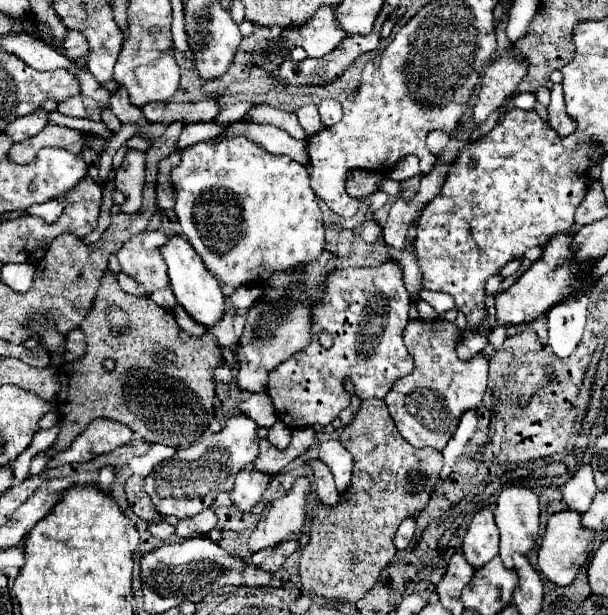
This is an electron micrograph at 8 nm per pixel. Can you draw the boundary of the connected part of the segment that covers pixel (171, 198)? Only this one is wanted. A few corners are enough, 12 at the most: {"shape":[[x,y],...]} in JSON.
{"shape":[[167,157],[159,163],[157,203],[161,209],[173,209],[175,189],[171,169],[179,161]]}

